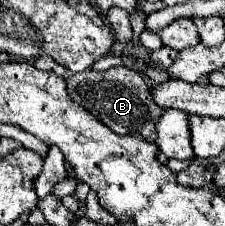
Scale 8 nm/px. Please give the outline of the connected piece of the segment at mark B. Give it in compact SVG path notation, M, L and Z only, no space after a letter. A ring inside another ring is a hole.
M40 57L34 63L42 71L56 73L62 77L68 85L68 95L72 101L94 113L104 125L108 125L112 131L120 135L128 133L140 133L144 139L154 141L154 117L162 113L162 107L154 105L150 97L150 85L144 81L144 77L128 67L112 67L106 71L86 71L86 73L70 73L68 69L62 69L56 61L50 57Z

